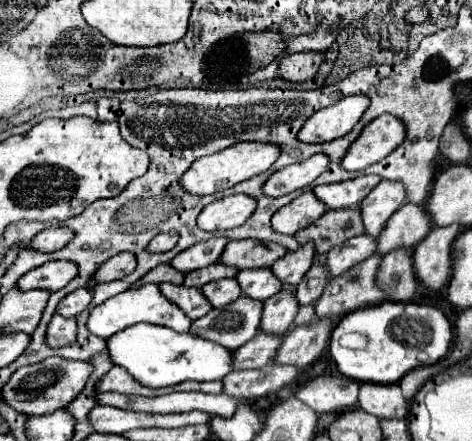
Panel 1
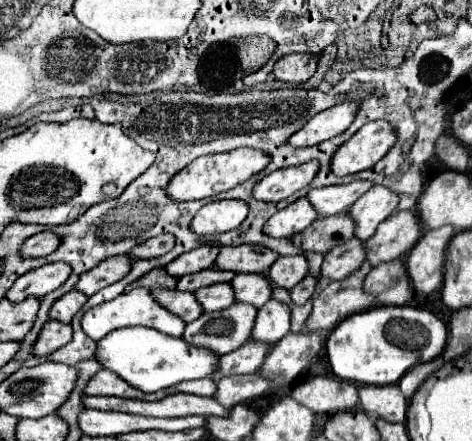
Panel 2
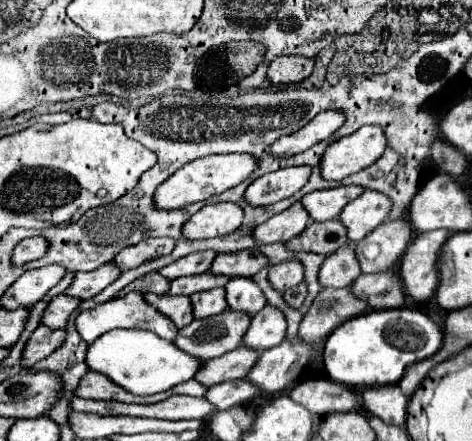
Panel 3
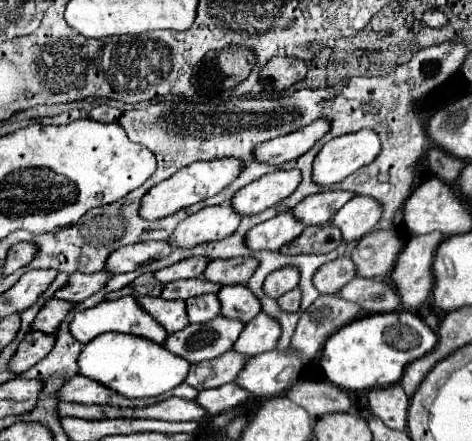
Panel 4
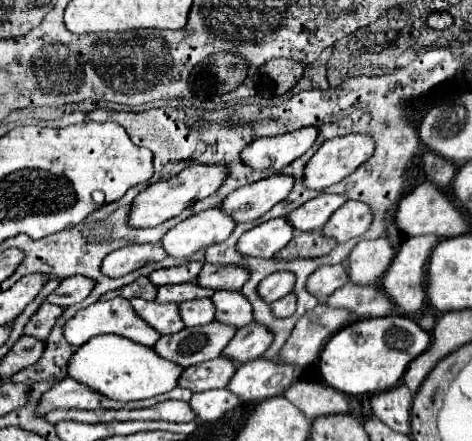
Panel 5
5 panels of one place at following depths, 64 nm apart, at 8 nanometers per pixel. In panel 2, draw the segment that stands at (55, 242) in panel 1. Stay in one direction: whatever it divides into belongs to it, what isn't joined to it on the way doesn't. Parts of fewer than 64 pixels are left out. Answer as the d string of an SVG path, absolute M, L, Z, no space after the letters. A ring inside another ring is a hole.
M40 232L40 234L34 234L30 236L22 248L20 248L20 254L24 258L42 258L42 256L48 256L50 252L54 252L60 244L60 238L52 232Z

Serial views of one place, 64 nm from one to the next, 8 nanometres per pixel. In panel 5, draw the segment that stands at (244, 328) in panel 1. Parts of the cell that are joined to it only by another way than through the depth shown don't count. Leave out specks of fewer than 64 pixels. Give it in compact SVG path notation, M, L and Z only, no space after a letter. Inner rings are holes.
M210 322L206 326L184 328L176 334L162 336L152 346L152 350L156 350L158 356L172 360L174 364L188 368L192 364L200 364L200 362L218 358L234 334L236 334L234 326Z

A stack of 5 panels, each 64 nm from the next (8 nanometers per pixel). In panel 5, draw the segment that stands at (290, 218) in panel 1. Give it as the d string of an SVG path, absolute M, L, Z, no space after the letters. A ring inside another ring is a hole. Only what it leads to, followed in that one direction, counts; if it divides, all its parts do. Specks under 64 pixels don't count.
M274 218L242 234L242 238L236 244L236 250L242 256L272 258L276 256L276 252L280 252L280 248L284 248L292 240L292 236L294 230L286 222L286 218Z

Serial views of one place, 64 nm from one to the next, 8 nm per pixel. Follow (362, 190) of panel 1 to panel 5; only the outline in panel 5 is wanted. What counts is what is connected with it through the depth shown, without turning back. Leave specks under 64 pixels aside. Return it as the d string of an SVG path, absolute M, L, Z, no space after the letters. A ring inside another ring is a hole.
M318 194L316 198L308 200L300 208L292 210L288 214L288 222L298 232L314 232L322 230L322 226L328 222L328 218L346 202L346 196L336 194Z

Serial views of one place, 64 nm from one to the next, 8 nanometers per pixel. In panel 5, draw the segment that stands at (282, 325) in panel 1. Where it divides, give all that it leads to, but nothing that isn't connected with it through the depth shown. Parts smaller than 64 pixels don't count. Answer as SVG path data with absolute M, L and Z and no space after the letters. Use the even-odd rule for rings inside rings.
M254 322L254 326L248 324L244 328L238 328L236 336L228 342L222 356L242 364L242 362L260 358L270 346L270 342L272 342L272 334L264 326Z

